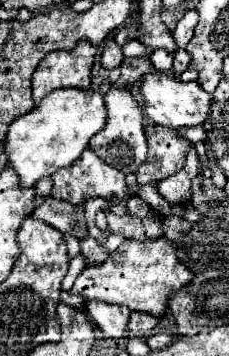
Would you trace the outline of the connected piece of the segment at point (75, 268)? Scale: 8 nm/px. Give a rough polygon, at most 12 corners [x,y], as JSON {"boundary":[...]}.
{"boundary":[[79,254],[69,261],[68,273],[62,290],[73,286],[85,267],[85,259]]}

